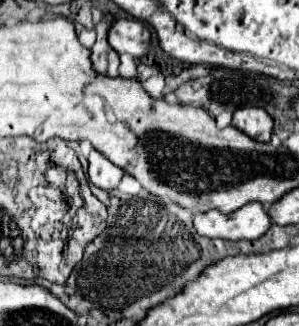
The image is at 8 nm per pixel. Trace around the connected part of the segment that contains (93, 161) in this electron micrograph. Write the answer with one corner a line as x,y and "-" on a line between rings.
93,150
89,156
89,180
101,188
101,190
115,190
119,186
119,182
123,180
125,172
115,166
113,162
109,162
101,152

